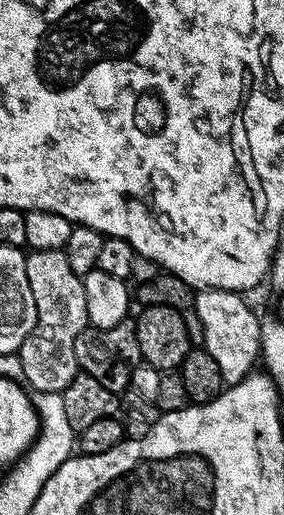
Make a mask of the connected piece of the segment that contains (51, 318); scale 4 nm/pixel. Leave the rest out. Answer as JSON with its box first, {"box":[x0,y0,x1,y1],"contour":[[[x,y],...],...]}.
{"box":[19,250,89,394],"contour":[[[62,250],[29,251],[25,255],[26,278],[30,278],[30,291],[34,293],[36,325],[22,342],[19,358],[26,358],[30,372],[48,374],[48,392],[63,394],[76,376],[76,339],[89,327],[86,314],[86,290],[81,276],[74,274],[70,258]]]}

